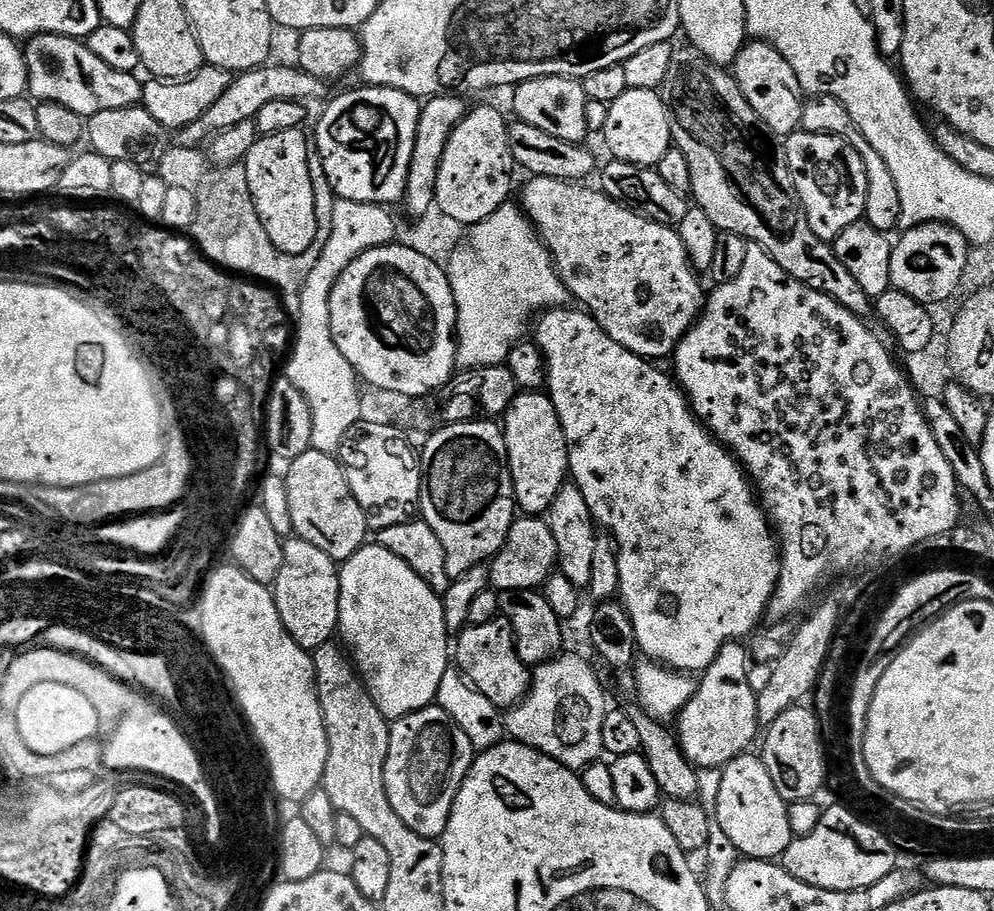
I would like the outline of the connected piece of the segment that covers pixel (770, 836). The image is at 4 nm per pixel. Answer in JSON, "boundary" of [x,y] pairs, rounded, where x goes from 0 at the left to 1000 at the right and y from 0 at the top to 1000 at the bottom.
{"boundary":[[[749,828],[738,832],[726,844],[726,865],[722,873],[721,902],[730,913],[734,924],[744,934],[745,941],[758,944],[776,944],[788,941],[789,934],[797,928],[798,917],[793,897],[794,879],[783,872],[779,863],[779,854],[775,854],[775,845],[771,845],[768,833],[764,829]]]}

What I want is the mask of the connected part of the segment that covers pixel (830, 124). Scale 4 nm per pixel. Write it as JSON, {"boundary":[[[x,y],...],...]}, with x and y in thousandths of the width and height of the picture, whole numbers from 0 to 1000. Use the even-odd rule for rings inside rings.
{"boundary":[[[818,105],[809,111],[805,141],[819,147],[842,149],[855,160],[859,160],[859,165],[863,165],[863,169],[867,173],[867,182],[871,182],[871,204],[873,205],[869,241],[875,248],[879,248],[879,252],[890,257],[896,256],[896,250],[900,251],[905,245],[905,232],[907,231],[899,191],[895,191],[895,182],[891,182],[887,169],[883,169],[883,165],[879,165],[879,160],[875,160],[875,156],[871,156],[871,147],[867,147],[867,143],[863,143],[863,138],[859,134],[859,130],[855,130],[855,121],[851,121],[851,116],[847,116],[847,112],[843,112],[843,108],[838,105]]]}

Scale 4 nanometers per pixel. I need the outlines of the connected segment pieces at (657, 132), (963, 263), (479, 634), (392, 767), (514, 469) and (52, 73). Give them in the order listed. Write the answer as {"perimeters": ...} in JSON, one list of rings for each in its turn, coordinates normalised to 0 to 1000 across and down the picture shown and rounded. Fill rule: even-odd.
{"perimeters":[[[[632,95],[618,113],[612,115],[610,125],[610,138],[606,146],[606,153],[612,157],[615,169],[621,176],[628,176],[632,180],[641,180],[644,184],[655,184],[663,181],[664,175],[677,161],[676,127],[672,124],[672,115],[668,113],[668,106],[663,100],[654,97]]],[[[925,246],[923,250],[912,251],[908,258],[897,270],[897,315],[935,336],[946,336],[950,330],[959,328],[974,291],[976,269],[973,261],[954,246]]],[[[500,678],[491,685],[477,685],[468,690],[468,694],[457,703],[457,729],[463,741],[485,762],[489,762],[489,766],[493,766],[499,777],[518,777],[531,763],[537,738],[532,730],[525,727],[525,722],[521,722],[519,701],[513,683]]],[[[432,775],[408,784],[403,790],[393,796],[390,805],[390,827],[388,828],[388,876],[392,876],[392,885],[396,885],[396,894],[412,907],[421,915],[431,922],[442,923],[449,911],[449,902],[453,902],[453,889],[457,885],[457,876],[461,876],[461,867],[465,867],[465,858],[475,843],[477,822],[473,810],[465,802],[465,797],[449,784],[441,775]]],[[[527,428],[505,458],[511,510],[517,529],[519,557],[527,566],[546,568],[557,542],[572,526],[571,491],[555,436],[543,428]]],[[[33,40],[23,49],[22,56],[28,74],[28,101],[33,111],[66,116],[86,130],[103,121],[136,119],[142,113],[143,92],[137,89],[137,79],[124,79],[115,77],[115,72],[107,72],[99,59],[89,54],[88,47],[73,40]]]]}

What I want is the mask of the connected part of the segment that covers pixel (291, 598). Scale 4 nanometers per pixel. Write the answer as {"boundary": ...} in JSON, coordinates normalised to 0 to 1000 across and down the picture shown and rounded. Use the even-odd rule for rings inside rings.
{"boundary":[[[301,591],[286,593],[284,626],[276,642],[276,653],[284,687],[307,714],[335,706],[342,687],[342,623],[320,599]]]}

